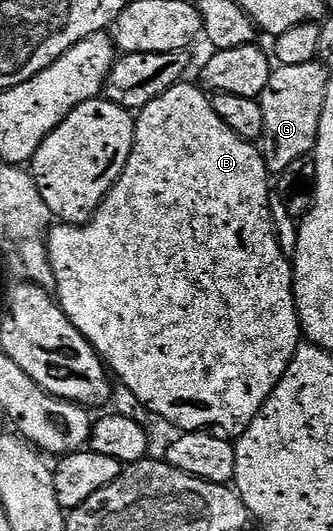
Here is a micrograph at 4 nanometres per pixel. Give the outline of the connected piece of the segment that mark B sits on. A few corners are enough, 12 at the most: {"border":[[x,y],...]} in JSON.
{"border":[[137,111],[58,307],[137,405],[246,431],[298,351],[261,149]]}

